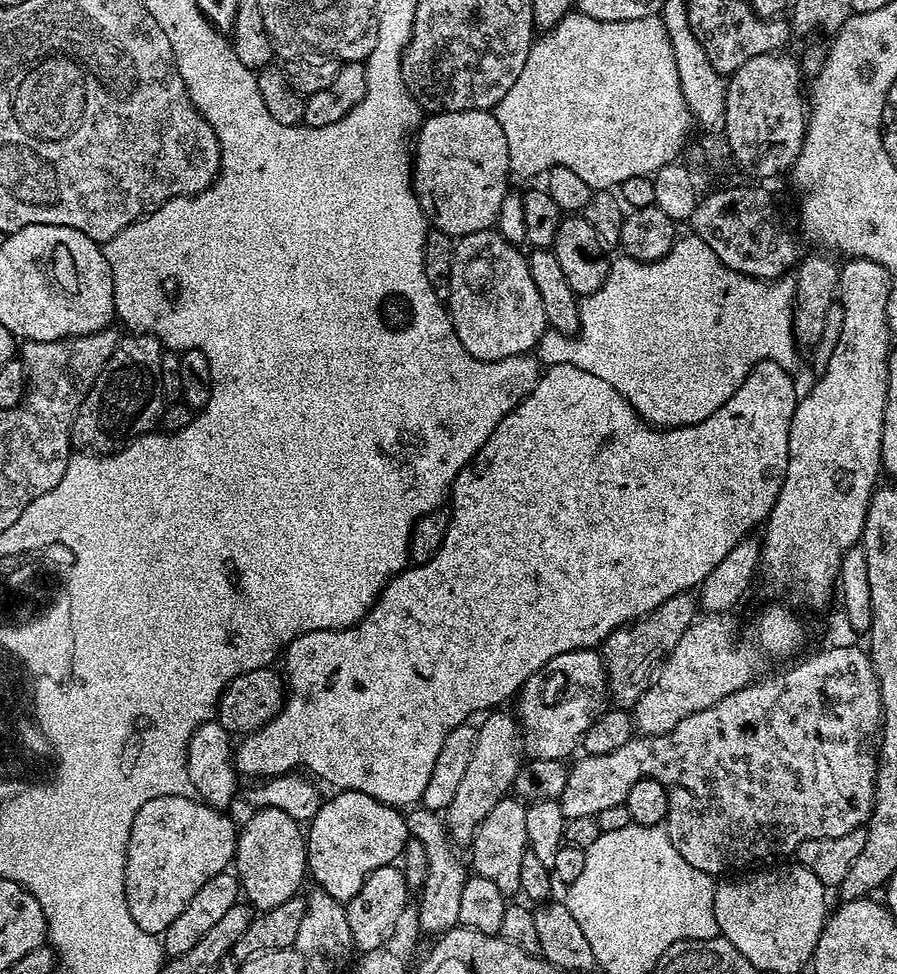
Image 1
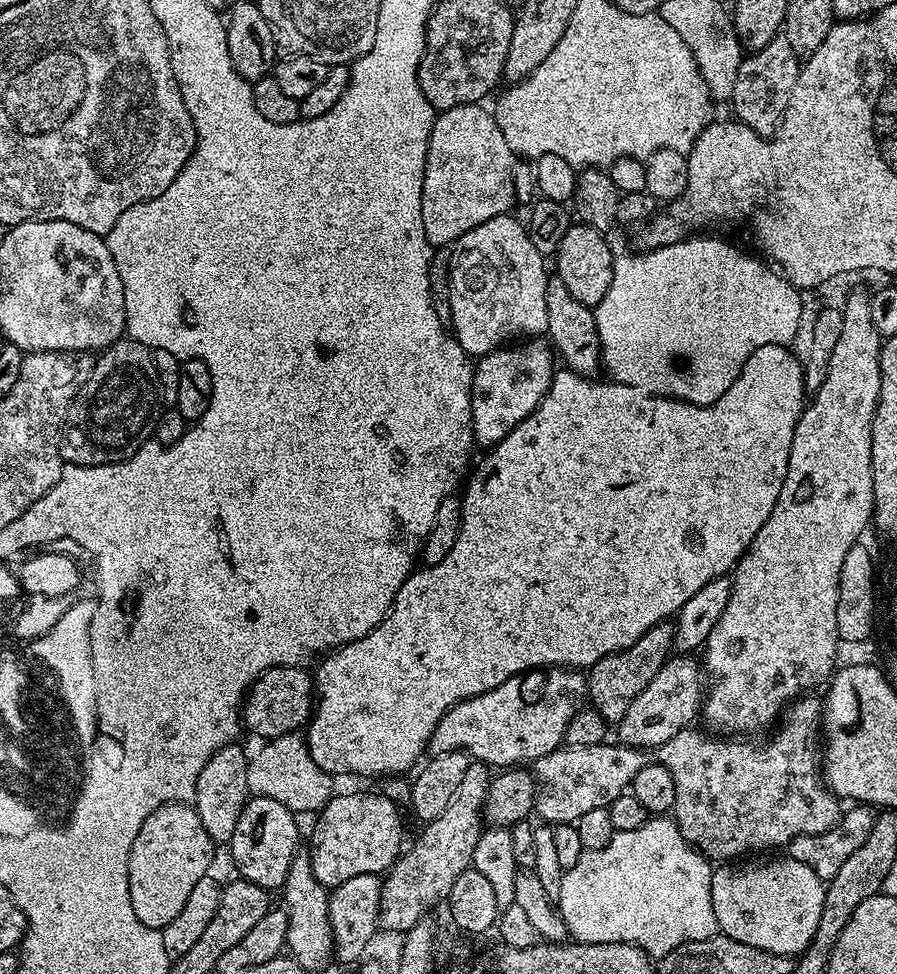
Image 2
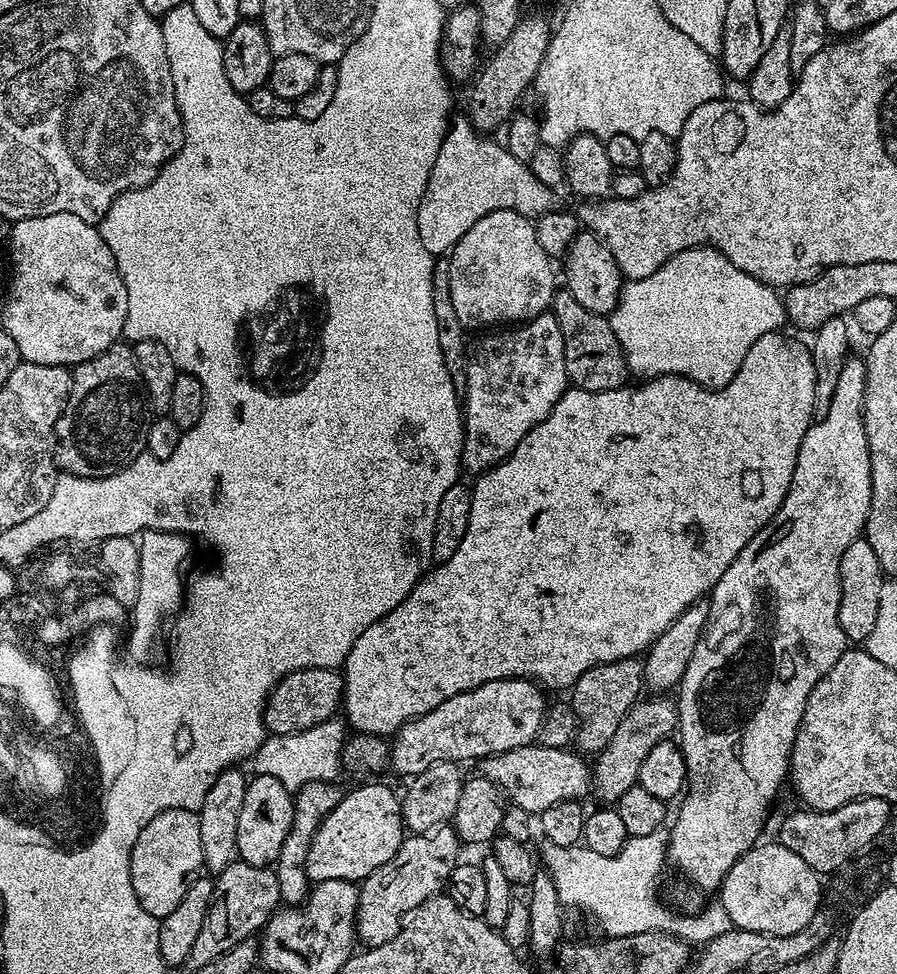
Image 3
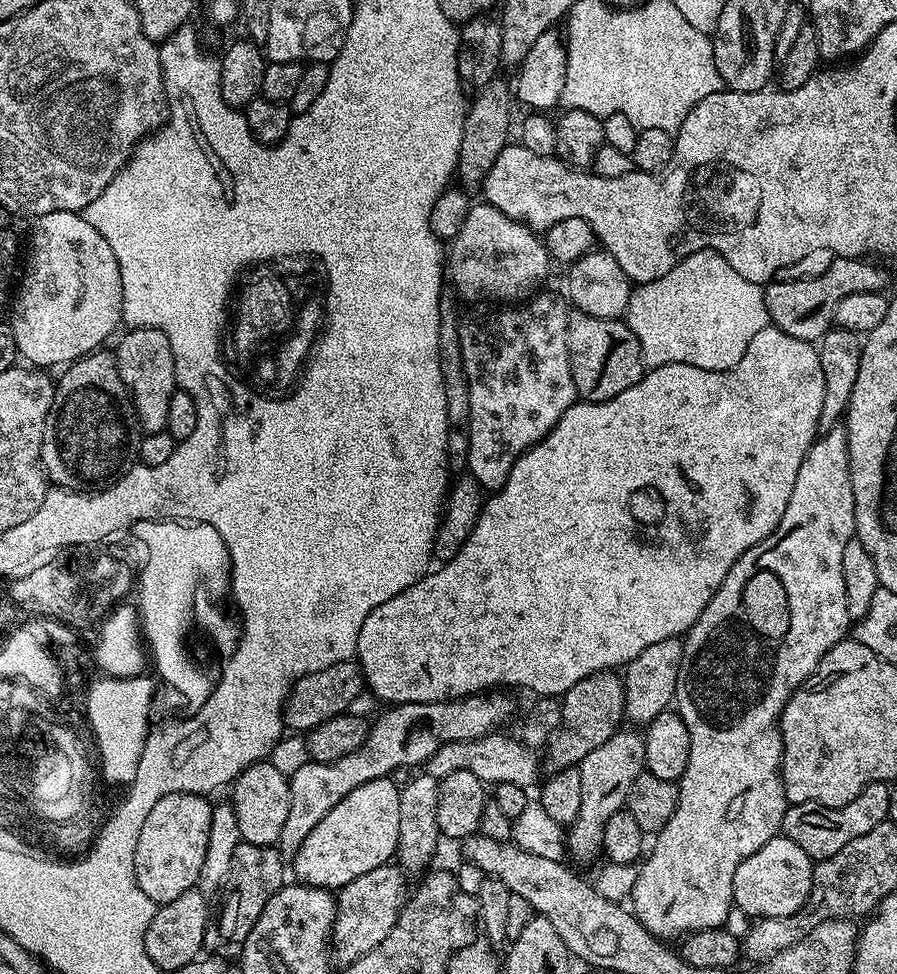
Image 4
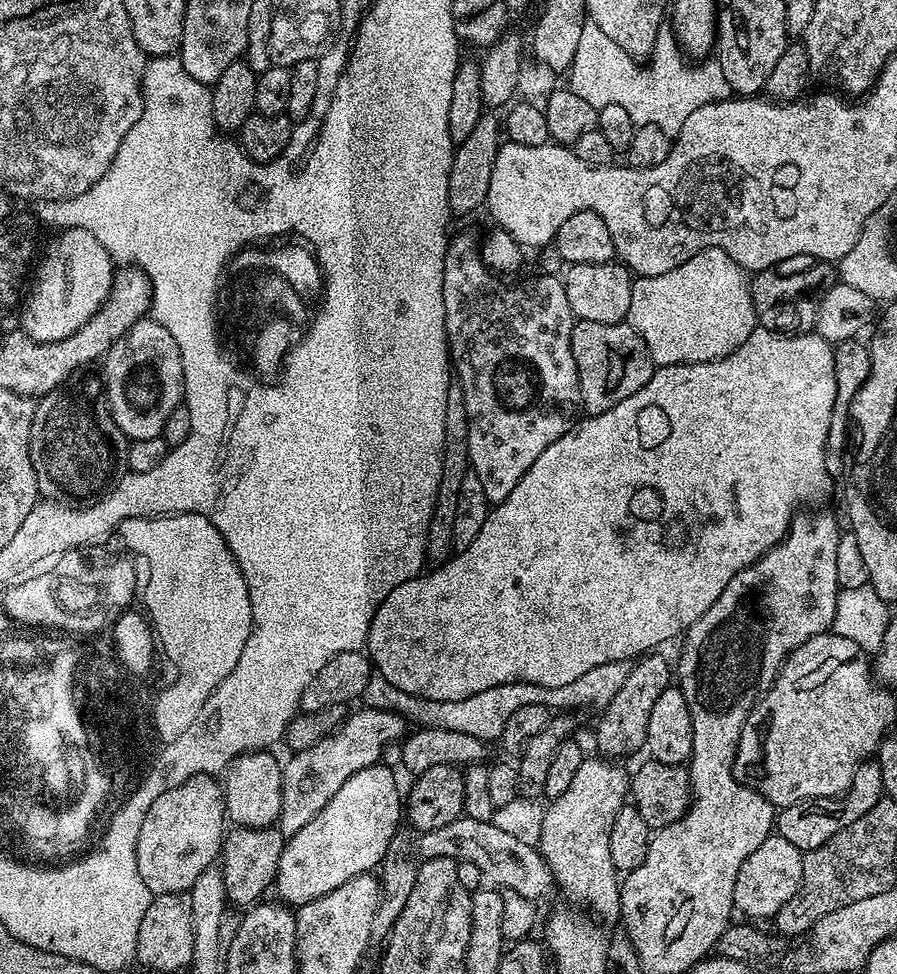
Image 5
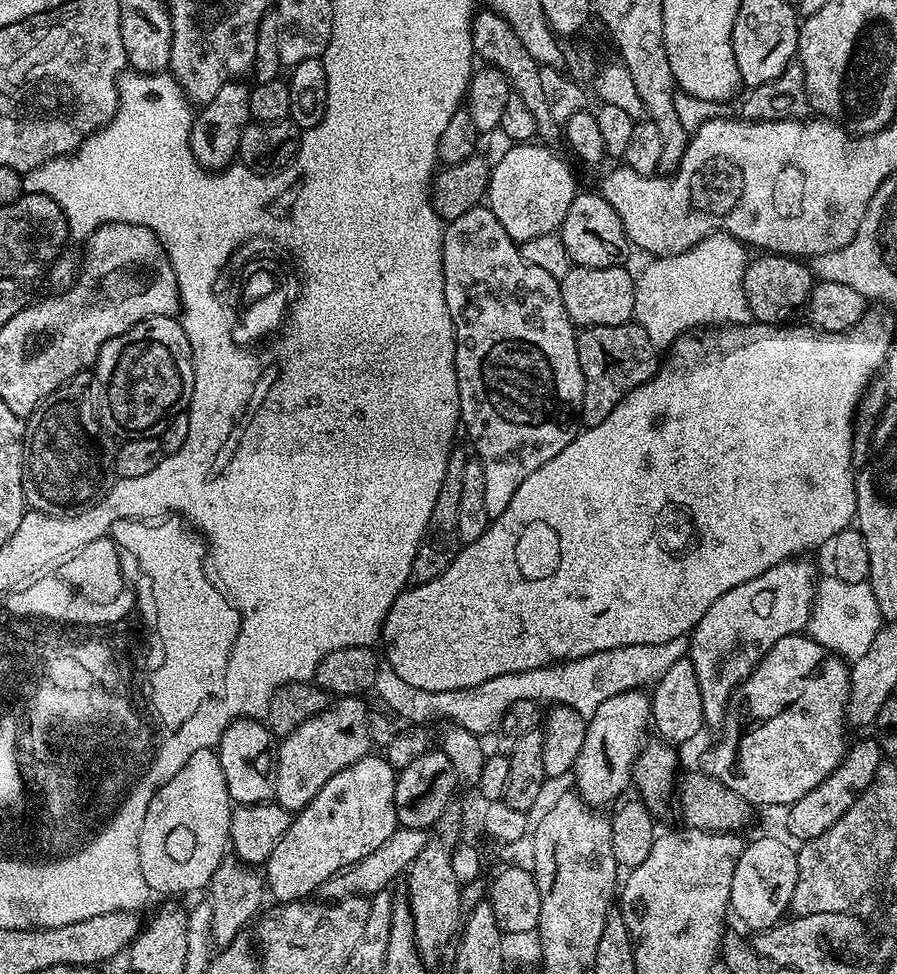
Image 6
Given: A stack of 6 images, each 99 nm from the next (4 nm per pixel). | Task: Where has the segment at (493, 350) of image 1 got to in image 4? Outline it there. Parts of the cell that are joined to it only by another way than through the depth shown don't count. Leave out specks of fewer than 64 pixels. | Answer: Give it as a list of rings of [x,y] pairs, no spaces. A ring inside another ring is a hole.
[[[479,203],[465,214],[461,224],[459,221],[451,237],[452,248],[450,244],[446,256],[451,287],[468,300],[523,301],[541,287],[548,272],[550,257],[544,241],[533,229],[502,214],[492,204]]]

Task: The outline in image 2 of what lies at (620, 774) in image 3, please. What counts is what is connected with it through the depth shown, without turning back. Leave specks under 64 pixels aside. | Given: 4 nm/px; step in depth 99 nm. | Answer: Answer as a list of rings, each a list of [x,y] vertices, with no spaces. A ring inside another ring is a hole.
[[[676,654],[667,660],[650,678],[650,686],[630,702],[630,710],[622,714],[618,721],[620,728],[619,743],[627,744],[641,750],[655,750],[661,748],[674,734],[678,734],[684,728],[693,723],[692,720],[701,715],[702,701],[706,695],[706,680],[702,675],[699,663],[692,661],[693,657],[688,654]]]

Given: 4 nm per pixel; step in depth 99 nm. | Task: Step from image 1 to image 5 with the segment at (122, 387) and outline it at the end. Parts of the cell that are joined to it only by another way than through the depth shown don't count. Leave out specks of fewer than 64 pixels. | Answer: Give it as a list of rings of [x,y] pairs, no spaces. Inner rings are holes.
[[[73,374],[69,376],[63,384],[58,385],[54,390],[50,390],[44,396],[39,397],[38,403],[36,404],[34,422],[30,426],[30,462],[34,466],[34,474],[38,482],[40,496],[45,500],[63,502],[69,506],[83,506],[85,504],[92,504],[95,500],[101,500],[104,495],[112,491],[112,487],[128,472],[128,445],[130,441],[120,427],[114,422],[112,411],[108,409],[108,402],[104,395],[104,381],[99,375],[84,375],[85,374]]]

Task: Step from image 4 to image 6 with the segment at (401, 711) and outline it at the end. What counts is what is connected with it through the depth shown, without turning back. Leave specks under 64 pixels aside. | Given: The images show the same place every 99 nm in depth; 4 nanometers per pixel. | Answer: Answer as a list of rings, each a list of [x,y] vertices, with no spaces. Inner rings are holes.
[[[358,696],[333,699],[328,708],[302,722],[289,736],[279,741],[275,749],[275,803],[282,805],[287,812],[301,812],[312,801],[314,794],[318,794],[318,790],[322,790],[322,786],[326,786],[326,782],[338,774],[338,770],[346,770],[346,766],[369,755],[373,747],[368,725],[370,708],[364,702]]]

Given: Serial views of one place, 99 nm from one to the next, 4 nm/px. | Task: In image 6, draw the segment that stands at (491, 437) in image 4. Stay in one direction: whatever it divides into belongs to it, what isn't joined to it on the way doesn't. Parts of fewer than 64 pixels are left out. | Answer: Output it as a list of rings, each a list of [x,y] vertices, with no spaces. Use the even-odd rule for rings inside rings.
[[[477,206],[466,210],[466,214],[447,221],[444,229],[444,297],[446,298],[446,310],[450,310],[450,322],[454,326],[456,335],[456,377],[458,378],[458,398],[460,399],[460,419],[463,431],[468,431],[472,439],[472,448],[475,459],[482,466],[482,474],[486,474],[486,514],[489,518],[501,516],[514,499],[514,493],[518,486],[538,470],[538,466],[546,466],[554,454],[562,454],[566,446],[575,438],[578,425],[581,423],[580,407],[582,406],[582,394],[584,393],[584,379],[582,378],[582,366],[578,362],[578,350],[576,349],[577,329],[571,318],[566,314],[566,306],[562,306],[562,290],[560,281],[551,276],[542,266],[529,264],[527,255],[518,247],[517,241],[502,230],[502,222],[494,218],[491,208]]]

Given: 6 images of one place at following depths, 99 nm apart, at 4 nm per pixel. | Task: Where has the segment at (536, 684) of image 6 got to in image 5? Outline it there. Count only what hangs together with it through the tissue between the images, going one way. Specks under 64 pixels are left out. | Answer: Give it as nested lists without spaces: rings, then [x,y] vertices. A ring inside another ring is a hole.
[[[619,660],[596,666],[589,672],[574,679],[570,684],[558,687],[536,686],[533,683],[503,683],[469,698],[457,701],[439,701],[438,699],[423,699],[399,690],[398,686],[391,685],[380,673],[374,672],[366,684],[366,690],[361,696],[361,703],[368,708],[380,709],[383,712],[398,713],[407,721],[416,721],[417,725],[427,728],[453,730],[460,734],[468,734],[485,742],[498,740],[510,720],[511,714],[523,706],[544,705],[556,712],[575,712],[580,708],[596,708],[602,710],[622,688],[629,676],[631,663]]]

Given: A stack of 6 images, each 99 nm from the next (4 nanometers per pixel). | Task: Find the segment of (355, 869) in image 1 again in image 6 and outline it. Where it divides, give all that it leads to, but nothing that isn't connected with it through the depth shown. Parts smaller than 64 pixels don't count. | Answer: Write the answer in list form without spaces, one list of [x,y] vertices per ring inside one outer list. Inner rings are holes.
[[[383,755],[363,756],[358,762],[346,766],[346,770],[338,770],[338,774],[334,774],[334,778],[330,778],[330,782],[326,782],[318,794],[314,794],[312,801],[301,812],[293,815],[292,825],[278,846],[274,846],[266,865],[266,888],[271,898],[273,896],[273,901],[300,902],[311,897],[320,884],[366,858],[368,854],[373,854],[378,846],[382,846],[394,834],[398,827],[394,806],[396,773],[397,769]]]

